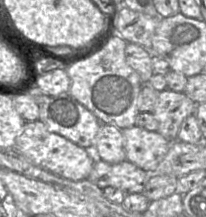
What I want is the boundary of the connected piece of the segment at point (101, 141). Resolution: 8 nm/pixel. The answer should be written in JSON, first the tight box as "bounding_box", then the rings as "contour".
{"bounding_box":[93,124,127,164],"contour":[[[101,124],[93,145],[93,154],[110,164],[127,160],[122,130],[113,125]]]}

